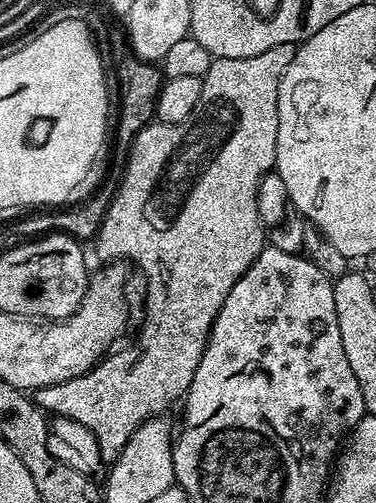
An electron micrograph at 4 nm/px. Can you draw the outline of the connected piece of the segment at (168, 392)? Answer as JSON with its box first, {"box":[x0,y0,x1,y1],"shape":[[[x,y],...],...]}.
{"box":[32,44,295,461],"shape":[[[295,44],[276,45],[273,49],[264,49],[264,53],[256,53],[256,57],[232,57],[231,59],[214,59],[210,64],[208,73],[202,76],[202,88],[200,89],[200,101],[196,101],[196,109],[183,121],[183,123],[168,123],[165,125],[151,125],[140,129],[140,133],[130,142],[129,154],[124,159],[126,172],[122,175],[122,184],[117,184],[114,199],[106,210],[104,221],[100,225],[96,236],[98,243],[98,255],[102,261],[125,261],[142,270],[146,278],[146,320],[138,331],[138,340],[131,347],[123,351],[114,349],[102,358],[98,364],[88,373],[80,377],[72,377],[68,381],[60,381],[51,387],[42,387],[33,392],[32,398],[43,411],[59,419],[71,419],[84,425],[84,429],[92,429],[96,441],[100,445],[100,453],[103,460],[113,461],[118,454],[128,445],[128,437],[144,425],[144,421],[161,416],[172,403],[185,396],[186,391],[192,385],[192,377],[196,373],[196,365],[200,365],[200,357],[206,348],[206,342],[210,336],[210,330],[214,328],[216,317],[220,313],[220,305],[224,305],[224,297],[232,293],[232,285],[240,281],[242,274],[256,261],[256,257],[262,251],[267,242],[266,233],[262,229],[260,213],[258,212],[258,190],[260,181],[265,175],[274,171],[276,161],[276,133],[278,132],[278,90],[280,81],[292,65]]]}

